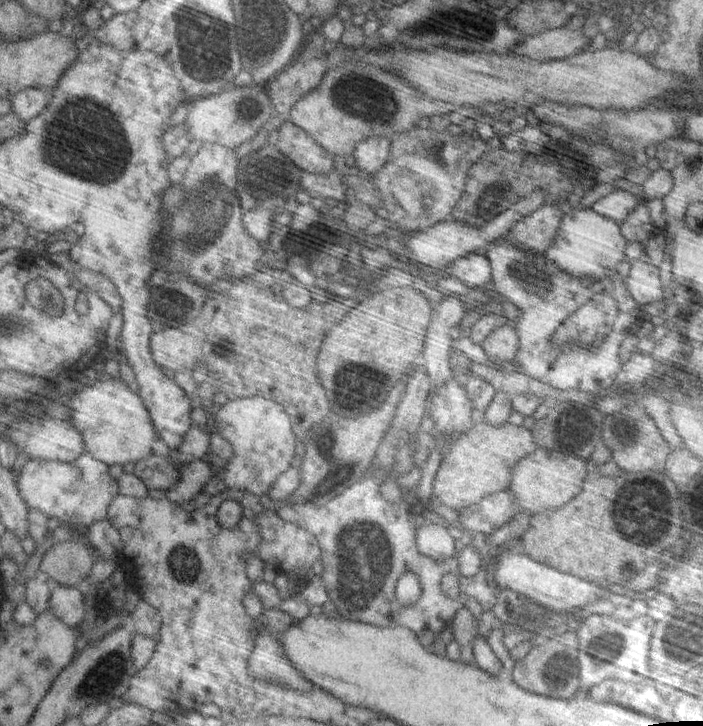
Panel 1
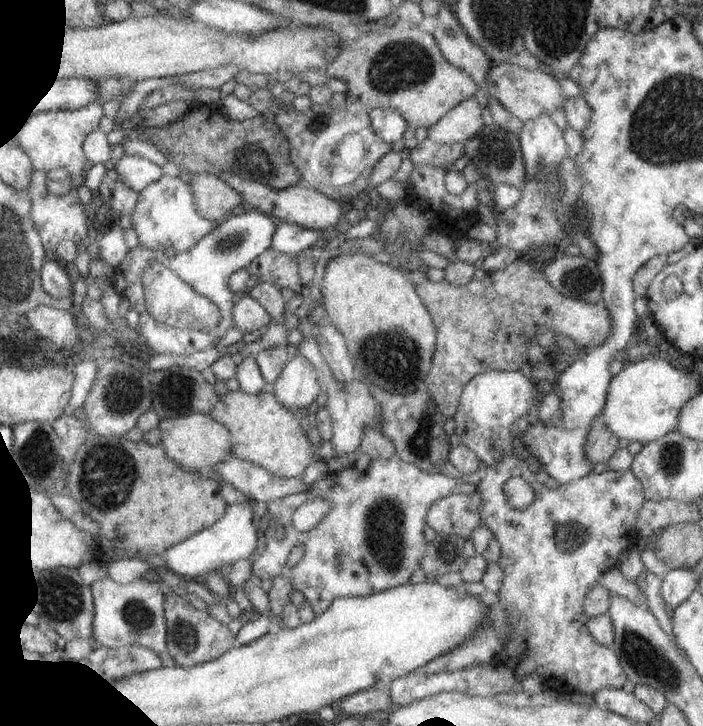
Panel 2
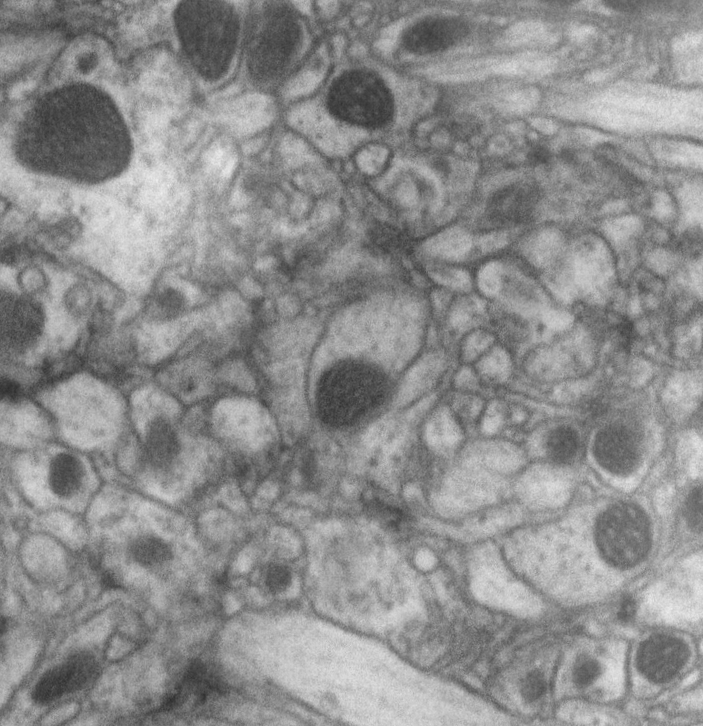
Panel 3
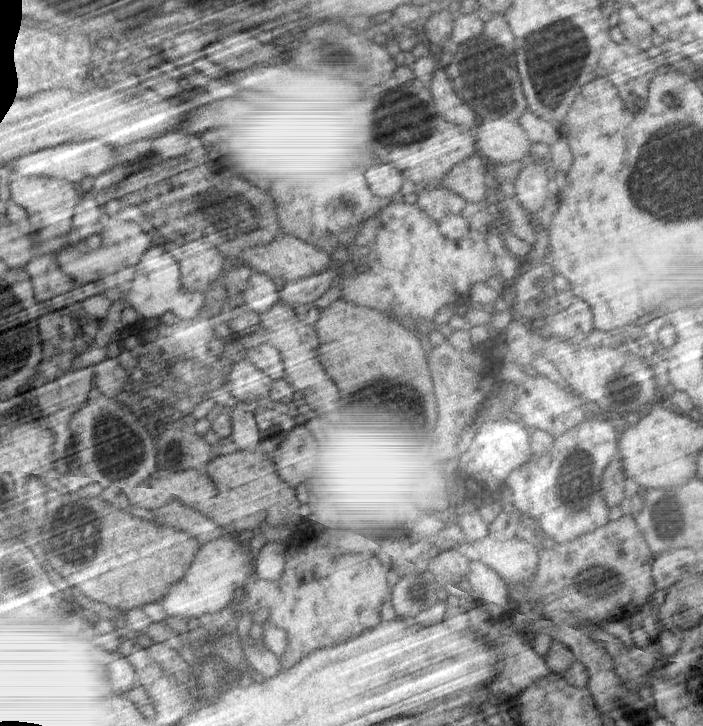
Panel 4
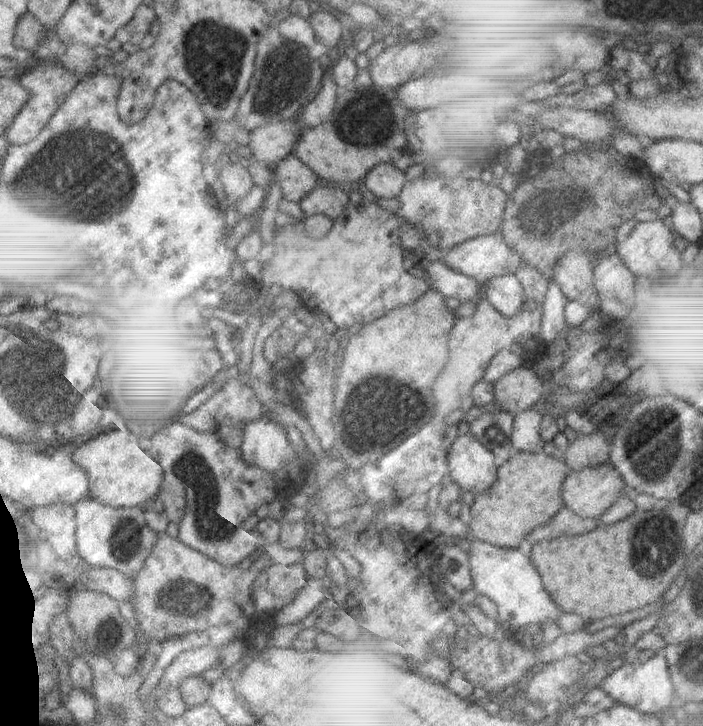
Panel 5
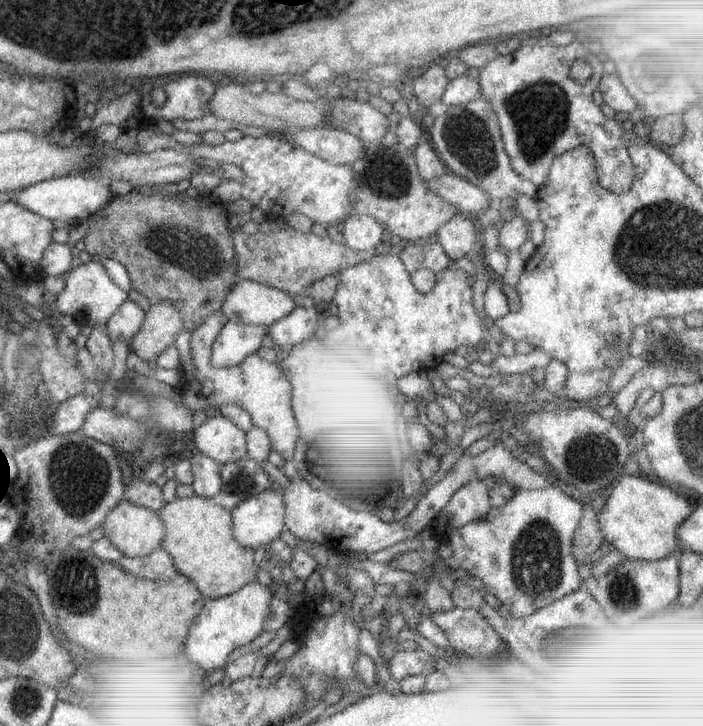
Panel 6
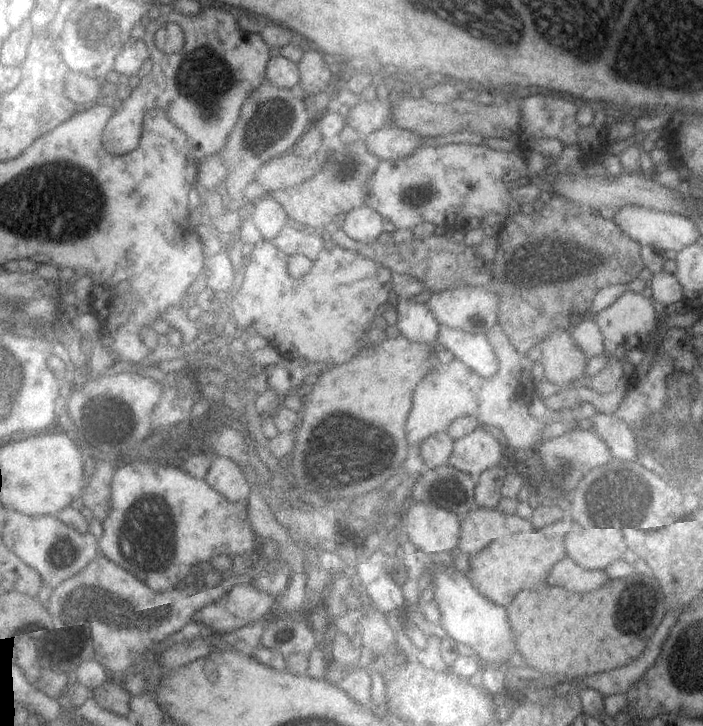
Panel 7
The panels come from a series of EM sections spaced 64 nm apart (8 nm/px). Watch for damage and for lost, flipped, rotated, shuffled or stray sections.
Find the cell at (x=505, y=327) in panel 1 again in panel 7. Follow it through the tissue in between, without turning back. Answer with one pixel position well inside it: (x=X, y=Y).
(x=476, y=452)

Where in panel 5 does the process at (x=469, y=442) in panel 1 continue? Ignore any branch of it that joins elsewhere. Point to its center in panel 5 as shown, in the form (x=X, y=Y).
(x=527, y=494)

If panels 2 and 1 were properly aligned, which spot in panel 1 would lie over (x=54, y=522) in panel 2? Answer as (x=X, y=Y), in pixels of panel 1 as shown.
(x=695, y=561)

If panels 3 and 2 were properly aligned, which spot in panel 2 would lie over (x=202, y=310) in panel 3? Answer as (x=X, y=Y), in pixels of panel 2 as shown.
(x=543, y=287)

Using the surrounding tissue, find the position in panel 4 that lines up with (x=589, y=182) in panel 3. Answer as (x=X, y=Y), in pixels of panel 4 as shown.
(x=165, y=190)

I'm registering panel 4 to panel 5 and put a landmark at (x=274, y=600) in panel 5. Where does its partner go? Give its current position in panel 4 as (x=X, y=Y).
(x=516, y=581)

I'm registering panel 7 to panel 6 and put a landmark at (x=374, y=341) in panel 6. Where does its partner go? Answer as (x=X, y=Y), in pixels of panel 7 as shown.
(x=338, y=332)

